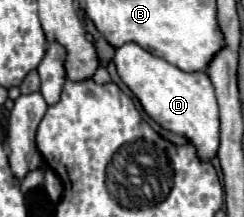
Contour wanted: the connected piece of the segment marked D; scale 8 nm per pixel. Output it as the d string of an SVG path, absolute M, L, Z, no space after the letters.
M137 43L115 49L115 65L123 83L141 101L145 113L163 129L183 135L197 147L199 161L211 161L219 149L219 109L207 73L185 73L175 65L151 55Z

